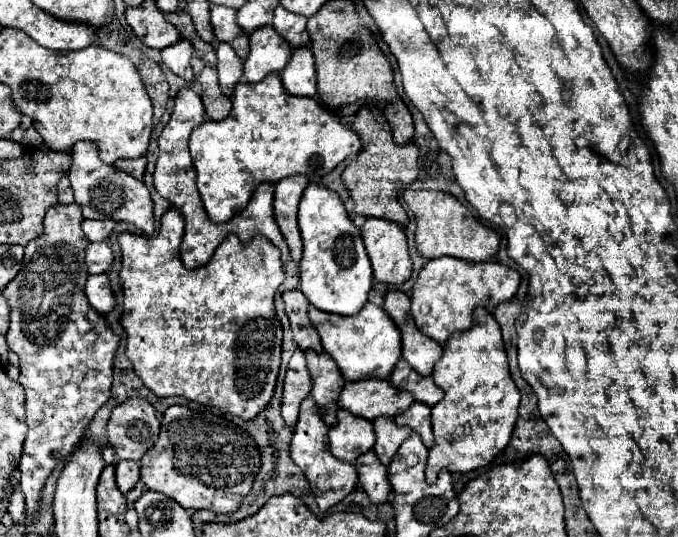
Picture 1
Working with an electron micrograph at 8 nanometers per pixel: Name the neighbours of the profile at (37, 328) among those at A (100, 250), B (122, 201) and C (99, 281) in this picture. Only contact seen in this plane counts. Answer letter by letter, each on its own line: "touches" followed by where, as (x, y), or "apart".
A: touches (84, 259)
B: touches (81, 209)
C: touches (88, 299)

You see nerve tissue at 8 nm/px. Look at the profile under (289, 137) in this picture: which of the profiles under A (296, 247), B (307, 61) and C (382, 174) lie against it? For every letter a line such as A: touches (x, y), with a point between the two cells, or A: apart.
A: touches (291, 175)
B: touches (289, 92)
C: touches (361, 143)

